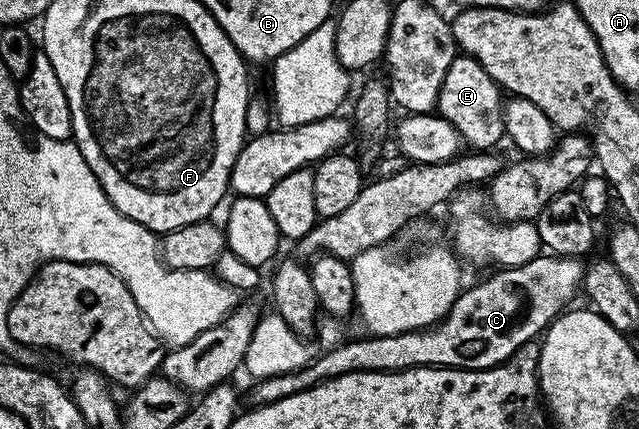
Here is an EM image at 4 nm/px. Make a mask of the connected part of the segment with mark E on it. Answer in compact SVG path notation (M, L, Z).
M465 53L452 61L440 89L436 111L458 130L463 144L475 152L489 152L506 135L504 92L475 59Z

